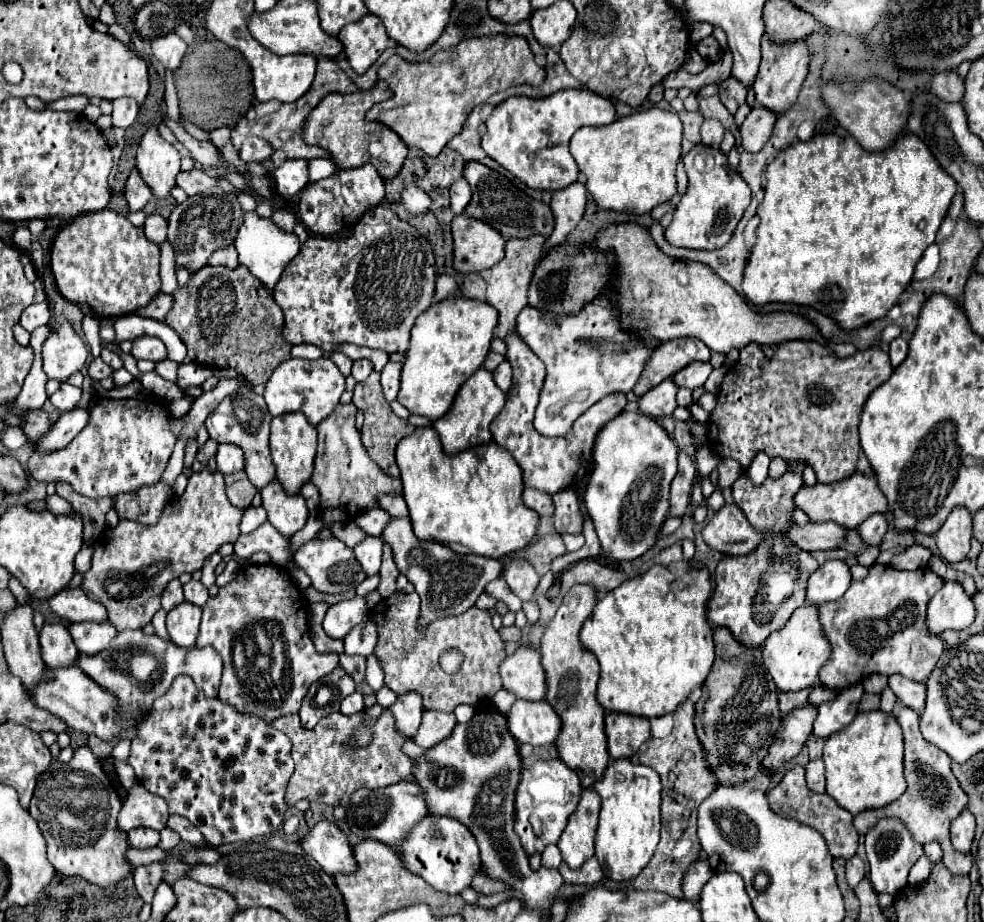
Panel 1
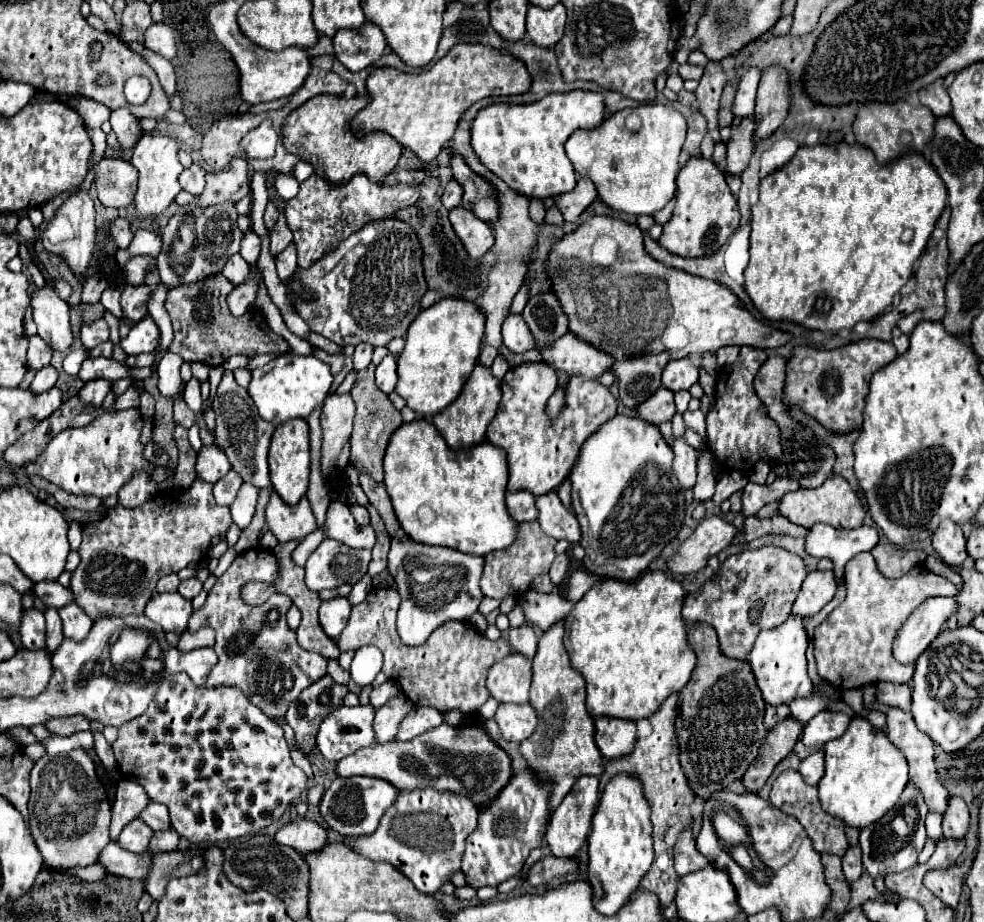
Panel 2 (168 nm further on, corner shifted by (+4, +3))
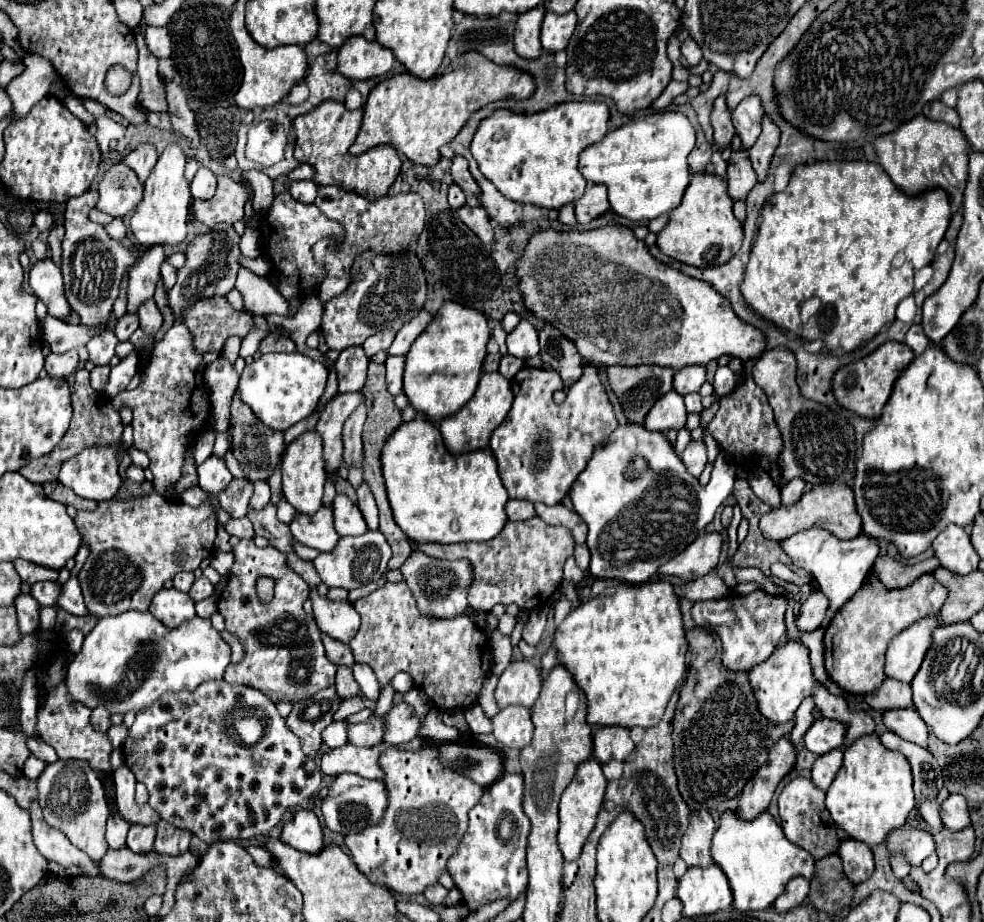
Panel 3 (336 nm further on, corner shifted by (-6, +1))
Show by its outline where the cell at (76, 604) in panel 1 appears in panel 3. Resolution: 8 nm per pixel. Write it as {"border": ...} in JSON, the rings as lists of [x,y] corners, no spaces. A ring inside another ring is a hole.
{"border":[[[35,582],[35,584],[31,586],[31,596],[33,596],[41,606],[55,606],[59,590],[61,590],[59,582]]]}

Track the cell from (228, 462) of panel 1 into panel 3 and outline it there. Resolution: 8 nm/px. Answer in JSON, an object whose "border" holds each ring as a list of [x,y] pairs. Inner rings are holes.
{"border":[[[211,456],[203,464],[199,464],[197,474],[199,474],[199,488],[209,494],[219,494],[233,480],[231,472],[225,466],[225,460],[217,456]]]}

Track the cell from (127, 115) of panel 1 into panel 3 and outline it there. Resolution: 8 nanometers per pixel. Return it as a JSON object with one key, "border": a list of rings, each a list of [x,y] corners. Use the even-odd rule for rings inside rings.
{"border":[[[141,144],[137,150],[133,150],[127,158],[123,158],[123,164],[127,164],[141,182],[147,180],[153,166],[157,162],[157,150],[153,144]]]}

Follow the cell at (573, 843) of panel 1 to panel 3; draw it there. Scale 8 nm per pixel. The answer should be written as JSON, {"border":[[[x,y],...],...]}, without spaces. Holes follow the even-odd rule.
{"border":[[[591,756],[589,760],[581,762],[581,766],[577,766],[577,772],[573,776],[573,782],[565,788],[565,794],[561,794],[561,804],[559,804],[559,820],[561,820],[561,828],[559,828],[559,848],[563,852],[563,858],[567,862],[577,860],[581,854],[581,848],[587,840],[587,836],[591,834],[595,820],[597,820],[597,812],[601,808],[603,802],[603,794],[607,788],[607,780],[603,776],[601,764]]]}

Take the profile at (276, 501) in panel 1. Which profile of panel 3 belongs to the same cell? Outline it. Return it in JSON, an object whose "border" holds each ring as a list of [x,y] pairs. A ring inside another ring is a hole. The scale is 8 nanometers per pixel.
{"border":[[[321,508],[317,514],[307,516],[307,514],[299,514],[291,524],[291,534],[293,538],[297,538],[301,544],[311,546],[319,552],[329,552],[337,546],[337,532],[333,528],[333,514],[331,508]]]}

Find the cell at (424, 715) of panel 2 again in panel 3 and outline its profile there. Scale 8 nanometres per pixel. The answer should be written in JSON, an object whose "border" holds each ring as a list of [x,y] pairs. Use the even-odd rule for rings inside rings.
{"border":[[[397,702],[387,714],[385,714],[385,734],[383,740],[399,746],[413,738],[417,738],[421,720],[415,716],[415,710],[407,702]]]}

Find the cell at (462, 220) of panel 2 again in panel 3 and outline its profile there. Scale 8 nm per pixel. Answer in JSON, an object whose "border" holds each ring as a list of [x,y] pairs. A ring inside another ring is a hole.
{"border":[[[465,204],[457,212],[459,212],[459,218],[479,236],[481,242],[489,244],[493,240],[493,228],[491,228],[489,216],[485,214],[485,210],[481,206],[469,206],[469,204]]]}

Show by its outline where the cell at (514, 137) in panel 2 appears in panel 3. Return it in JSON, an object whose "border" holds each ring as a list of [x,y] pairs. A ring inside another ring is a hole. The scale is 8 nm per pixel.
{"border":[[[565,102],[531,116],[495,110],[479,124],[471,142],[471,154],[485,178],[491,180],[505,198],[519,204],[559,210],[583,196],[587,182],[577,168],[579,154],[599,142],[607,134],[607,128],[609,108],[603,102]]]}

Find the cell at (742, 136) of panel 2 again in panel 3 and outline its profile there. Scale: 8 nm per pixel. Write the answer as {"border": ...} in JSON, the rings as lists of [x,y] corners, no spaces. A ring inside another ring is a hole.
{"border":[[[739,150],[731,154],[729,166],[727,166],[727,192],[733,202],[745,200],[749,190],[757,184],[757,176],[753,174],[753,168],[749,164],[747,152]]]}

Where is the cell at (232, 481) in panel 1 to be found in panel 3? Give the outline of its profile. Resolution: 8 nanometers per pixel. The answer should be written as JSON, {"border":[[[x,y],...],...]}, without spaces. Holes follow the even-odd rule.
{"border":[[[233,480],[219,496],[221,508],[231,516],[231,518],[243,518],[247,516],[247,506],[249,498],[253,494],[253,484],[249,480]]]}

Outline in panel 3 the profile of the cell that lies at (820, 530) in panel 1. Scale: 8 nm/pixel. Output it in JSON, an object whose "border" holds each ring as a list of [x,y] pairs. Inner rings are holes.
{"border":[[[711,532],[699,536],[681,554],[659,568],[661,576],[677,576],[681,580],[695,580],[709,574],[717,566],[721,552],[721,536]]]}

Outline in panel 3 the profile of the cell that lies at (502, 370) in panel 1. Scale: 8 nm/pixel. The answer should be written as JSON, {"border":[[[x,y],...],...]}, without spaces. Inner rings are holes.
{"border":[[[511,354],[503,356],[501,362],[499,362],[499,374],[501,374],[503,378],[507,378],[507,380],[511,380],[511,378],[521,370],[521,368],[523,368],[523,360],[513,358]]]}

